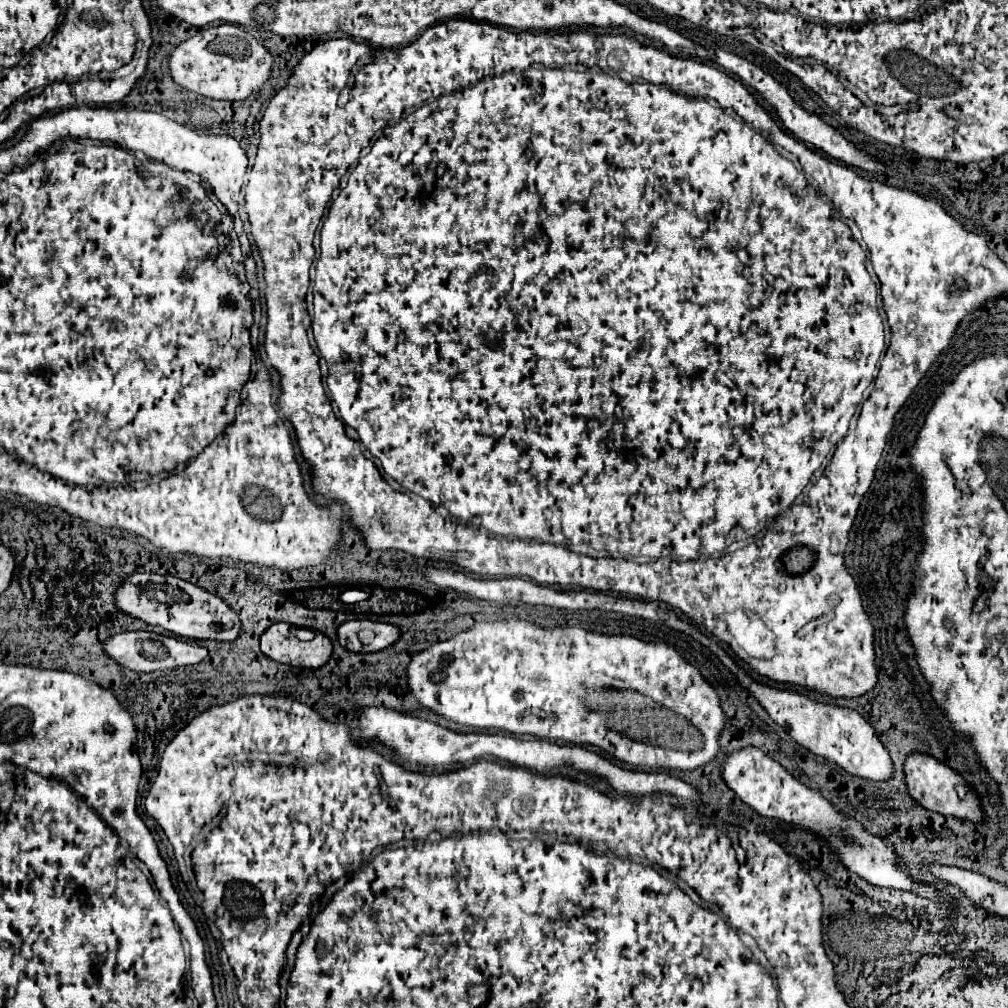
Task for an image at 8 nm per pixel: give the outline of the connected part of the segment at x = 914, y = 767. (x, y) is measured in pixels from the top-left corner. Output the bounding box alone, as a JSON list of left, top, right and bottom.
[903,753,983,823]

